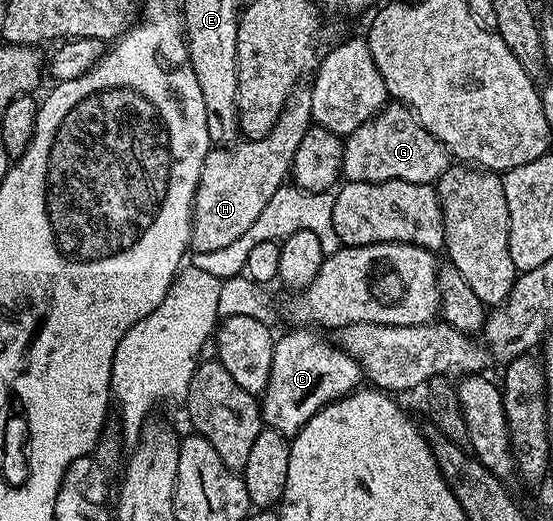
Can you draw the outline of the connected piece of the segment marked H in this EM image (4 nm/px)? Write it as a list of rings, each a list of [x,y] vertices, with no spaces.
[[[300,86],[289,94],[273,130],[269,130],[269,134],[265,134],[265,138],[239,142],[234,146],[212,147],[211,151],[207,153],[207,164],[201,170],[201,178],[195,191],[195,210],[191,214],[190,247],[195,252],[221,250],[221,246],[229,246],[229,242],[241,238],[241,234],[245,234],[245,230],[249,230],[249,226],[253,226],[253,222],[257,222],[257,218],[261,214],[261,210],[265,210],[269,198],[273,198],[273,194],[277,194],[277,190],[284,187],[297,146],[301,146],[301,138],[305,138],[308,128],[312,127],[312,114],[311,89],[307,86]]]

